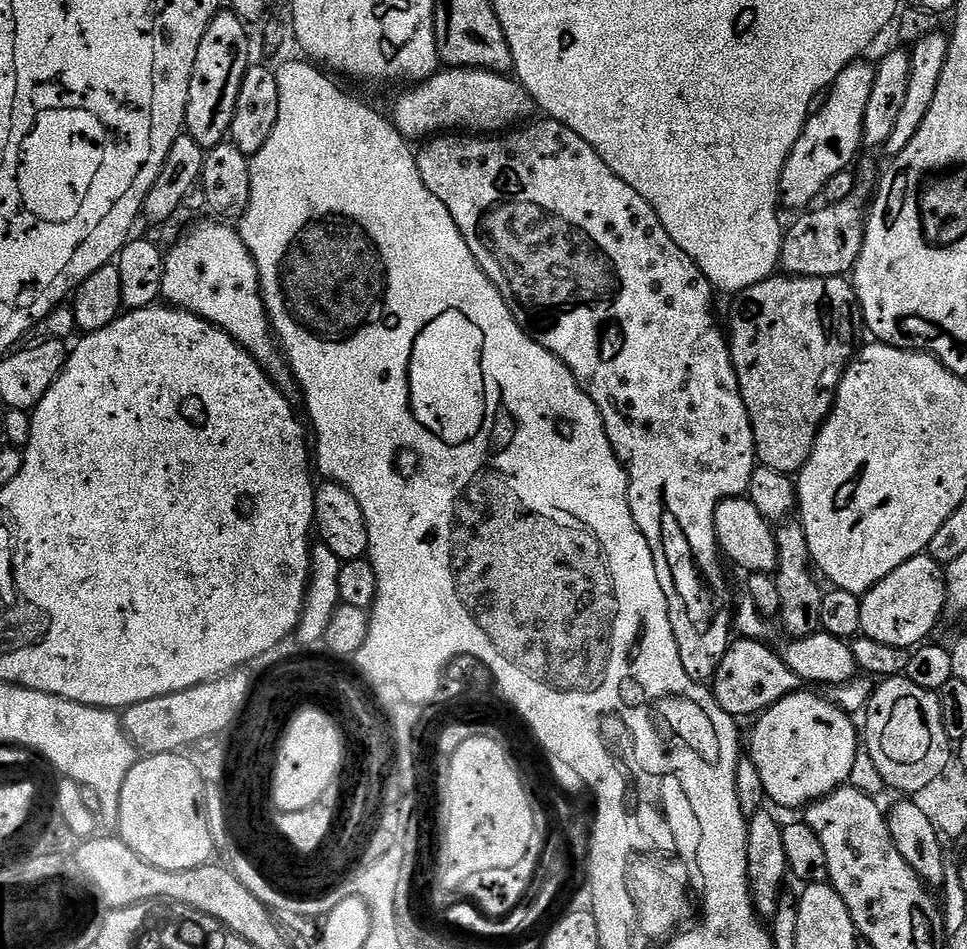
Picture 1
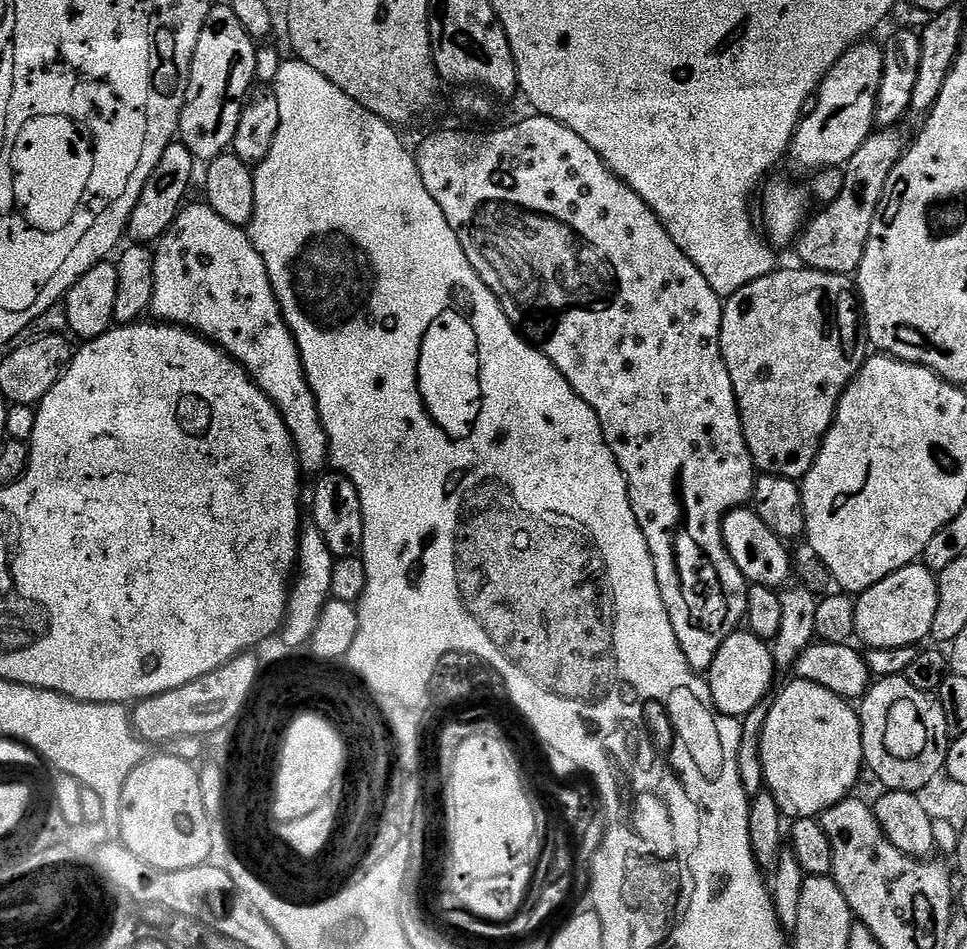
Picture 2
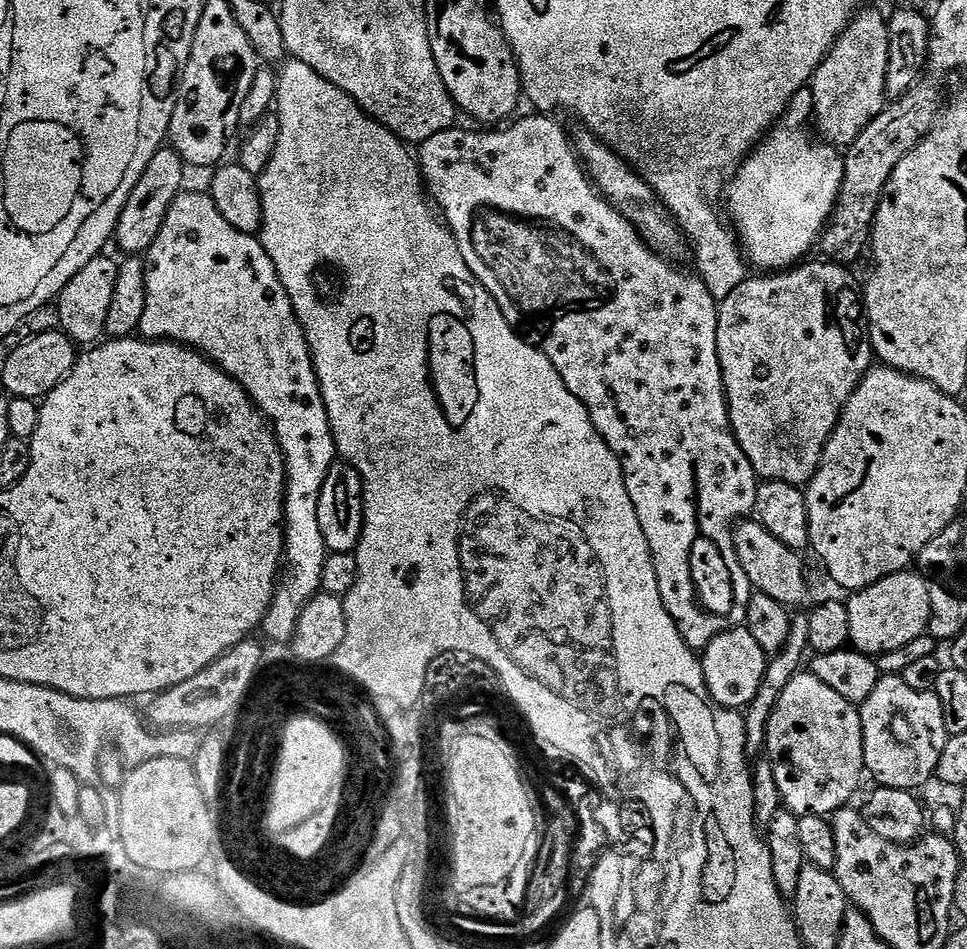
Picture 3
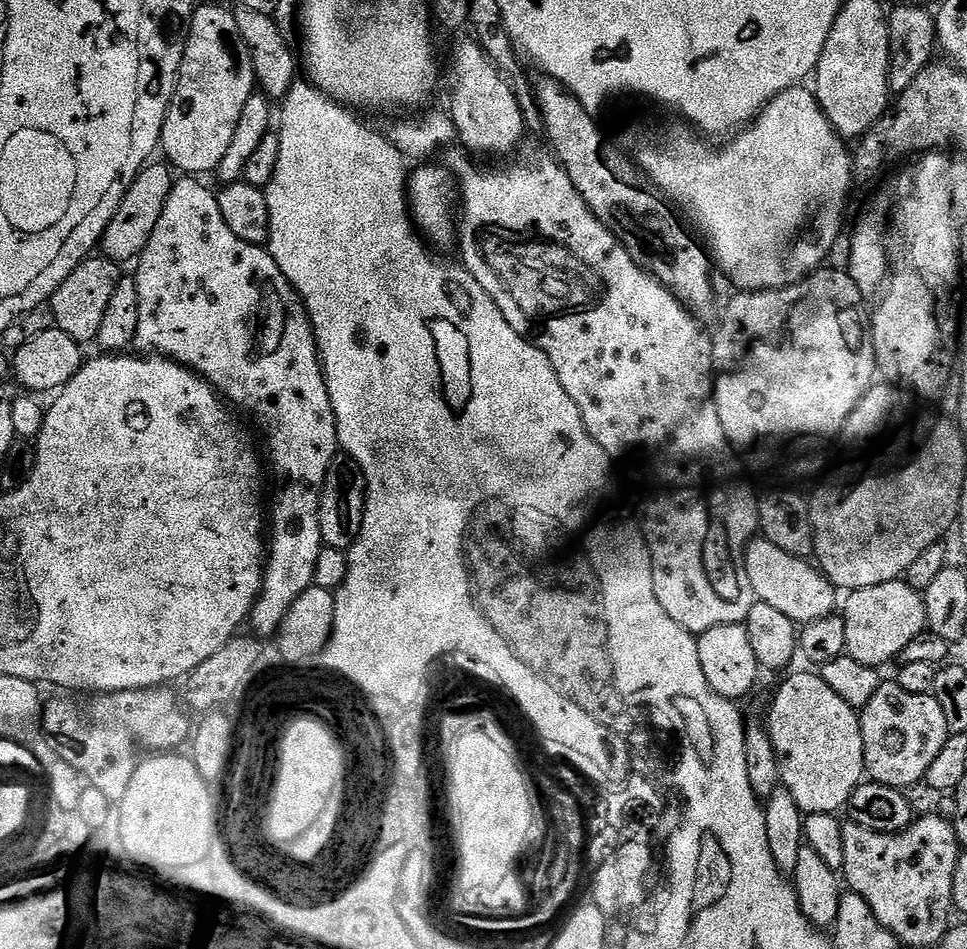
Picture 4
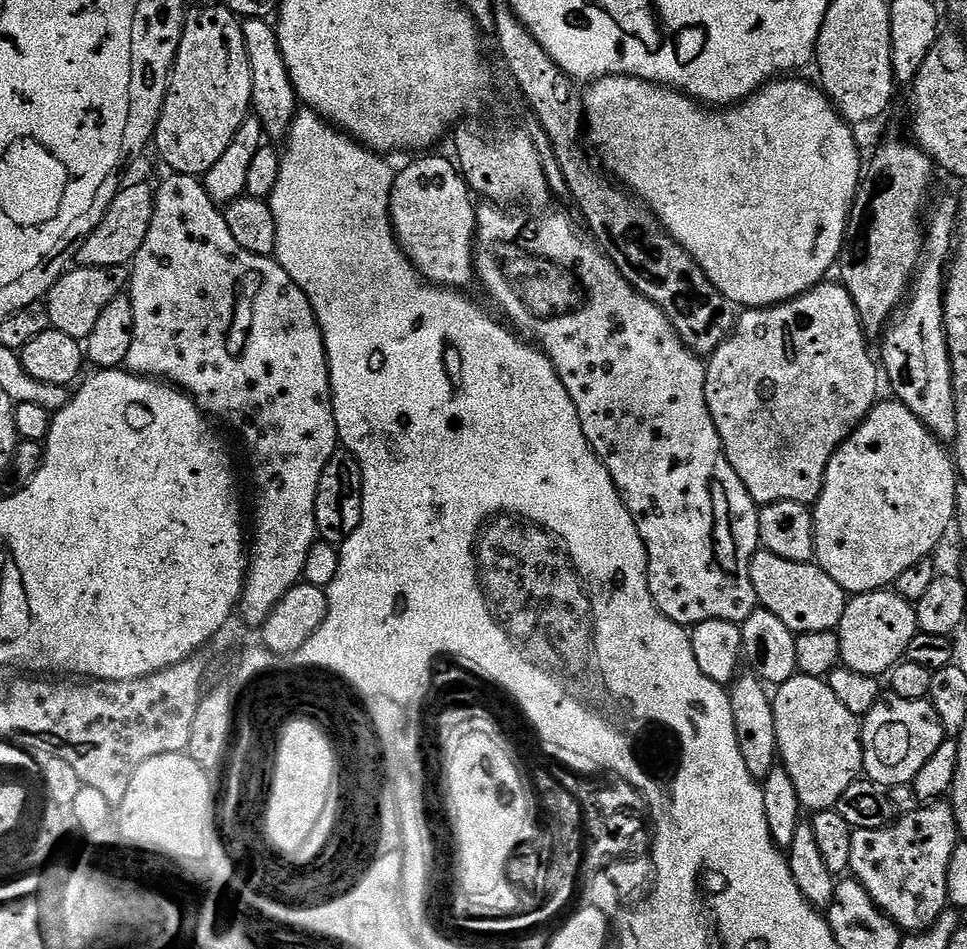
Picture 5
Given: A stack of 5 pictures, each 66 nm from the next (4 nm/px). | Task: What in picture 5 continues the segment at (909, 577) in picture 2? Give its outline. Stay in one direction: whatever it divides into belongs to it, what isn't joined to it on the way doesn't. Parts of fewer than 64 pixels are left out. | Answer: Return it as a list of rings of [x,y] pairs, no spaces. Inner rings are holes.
[[[895,590],[861,592],[853,595],[842,614],[840,663],[858,674],[880,678],[891,673],[907,657],[908,647],[917,634],[916,605],[902,598]]]

